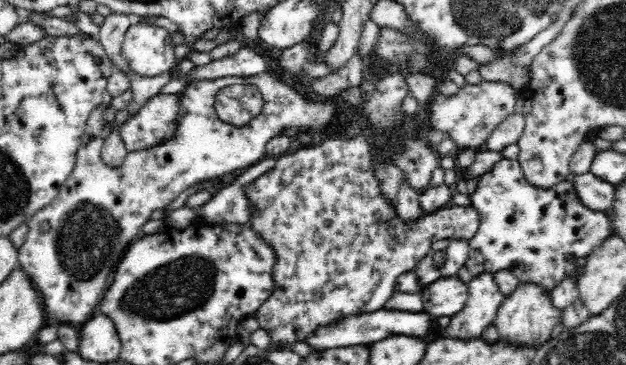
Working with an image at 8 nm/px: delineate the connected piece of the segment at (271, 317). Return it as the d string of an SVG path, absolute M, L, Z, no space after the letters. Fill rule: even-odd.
M349 117L348 128L338 133L325 134L316 139L315 142L299 149L292 154L283 154L276 158L276 165L273 170L269 170L265 174L259 176L259 178L246 188L246 195L248 196L250 207L252 208L252 215L249 220L252 227L260 232L260 235L265 238L265 241L269 242L269 245L273 245L273 249L277 250L277 262L276 262L276 287L273 294L265 300L265 302L259 307L256 312L256 318L258 320L259 328L268 331L271 342L278 343L277 348L286 347L289 343L303 342L311 332L317 330L319 326L325 326L333 320L339 320L343 316L351 316L351 314L365 314L369 312L375 312L383 308L383 304L391 298L393 294L393 286L395 286L395 280L398 276L403 275L406 272L413 271L413 268L417 266L417 263L421 260L427 252L431 251L431 246L434 241L439 240L463 240L469 241L470 238L475 236L478 228L478 216L477 211L468 206L459 205L446 205L441 208L437 208L435 212L422 213L421 216L410 217L409 220L404 220L397 206L397 200L392 198L386 198L382 193L380 180L376 177L376 170L379 168L388 168L389 163L379 160L374 151L371 151L365 140L363 123L357 117Z

